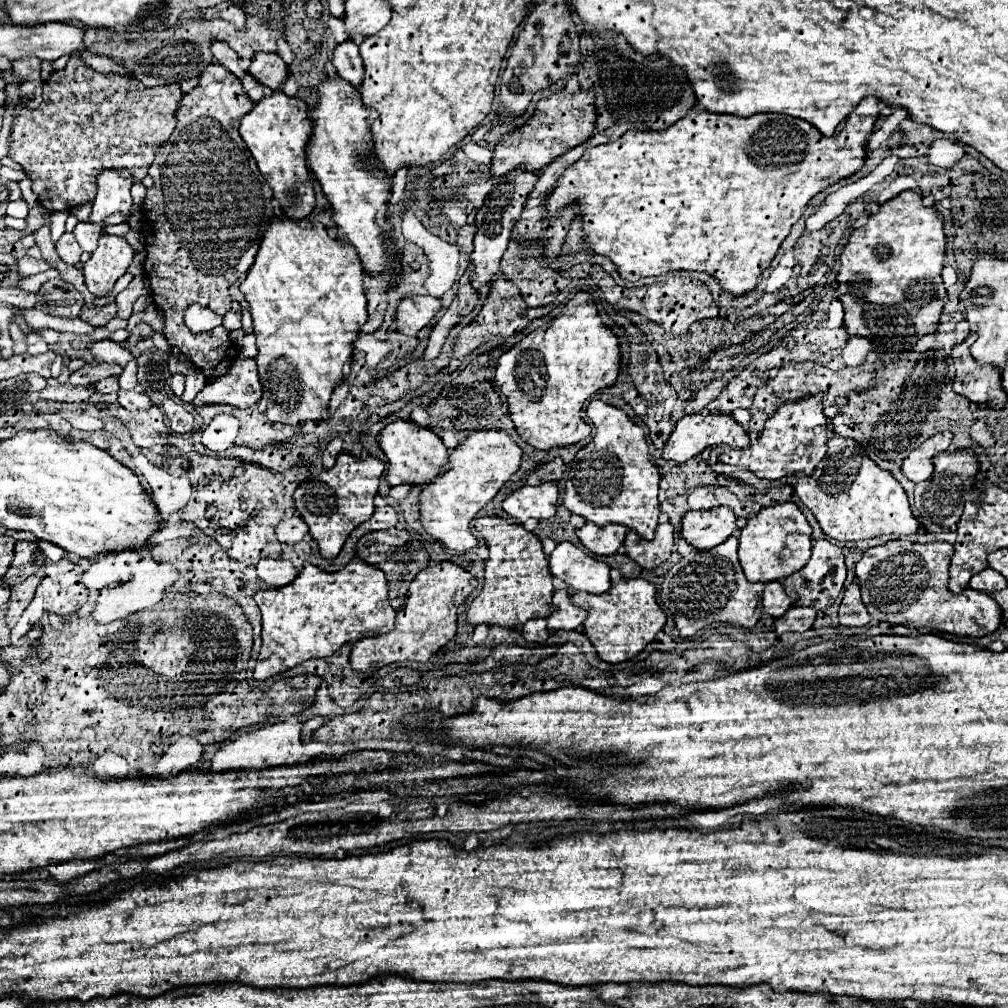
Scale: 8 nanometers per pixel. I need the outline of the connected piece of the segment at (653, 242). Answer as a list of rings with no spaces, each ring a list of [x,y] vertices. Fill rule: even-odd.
[[[875,98],[863,100],[863,104],[859,104],[859,108],[855,112],[851,112],[851,116],[843,122],[843,128],[841,128],[839,136],[835,136],[835,138],[825,138],[809,122],[791,118],[791,116],[783,116],[783,114],[755,114],[755,116],[742,118],[733,116],[733,114],[707,112],[701,106],[695,106],[683,120],[671,124],[669,128],[665,128],[661,132],[629,130],[615,142],[587,148],[585,154],[575,164],[567,166],[567,170],[559,176],[555,190],[547,198],[547,212],[549,212],[549,218],[553,218],[553,216],[559,216],[559,212],[565,210],[569,204],[577,204],[579,214],[581,214],[581,224],[583,224],[583,240],[587,242],[589,250],[595,254],[607,256],[615,264],[615,270],[619,272],[619,276],[623,280],[635,282],[635,280],[647,278],[647,276],[663,276],[671,270],[701,270],[701,272],[715,276],[719,280],[721,288],[725,292],[729,292],[731,296],[745,296],[747,292],[755,290],[761,272],[777,256],[781,242],[787,238],[791,226],[803,216],[811,198],[817,196],[819,192],[823,192],[827,186],[837,184],[839,180],[853,176],[855,172],[861,170],[861,166],[865,162],[863,160],[865,158],[865,142],[877,122],[877,106],[879,106],[879,100],[875,100]]]

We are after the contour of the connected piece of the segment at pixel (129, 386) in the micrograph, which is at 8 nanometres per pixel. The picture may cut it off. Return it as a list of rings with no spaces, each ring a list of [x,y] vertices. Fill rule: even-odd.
[[[136,359],[128,362],[123,368],[121,376],[118,377],[119,386],[124,390],[133,390],[137,386],[138,363]]]

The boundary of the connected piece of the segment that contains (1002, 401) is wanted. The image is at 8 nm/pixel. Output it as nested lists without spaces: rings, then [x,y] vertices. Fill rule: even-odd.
[[[969,336],[961,344],[953,348],[953,364],[955,364],[955,378],[953,390],[965,396],[969,402],[989,406],[993,410],[1001,410],[1007,404],[1007,396],[1003,396],[1003,388],[999,388],[1001,372],[991,366],[975,364],[969,348],[975,336]]]

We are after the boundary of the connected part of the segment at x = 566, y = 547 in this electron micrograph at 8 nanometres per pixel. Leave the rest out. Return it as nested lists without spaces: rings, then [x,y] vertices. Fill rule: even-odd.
[[[571,542],[557,544],[557,548],[549,556],[549,568],[553,576],[565,580],[567,586],[575,590],[605,594],[607,588],[611,588],[611,568]]]

